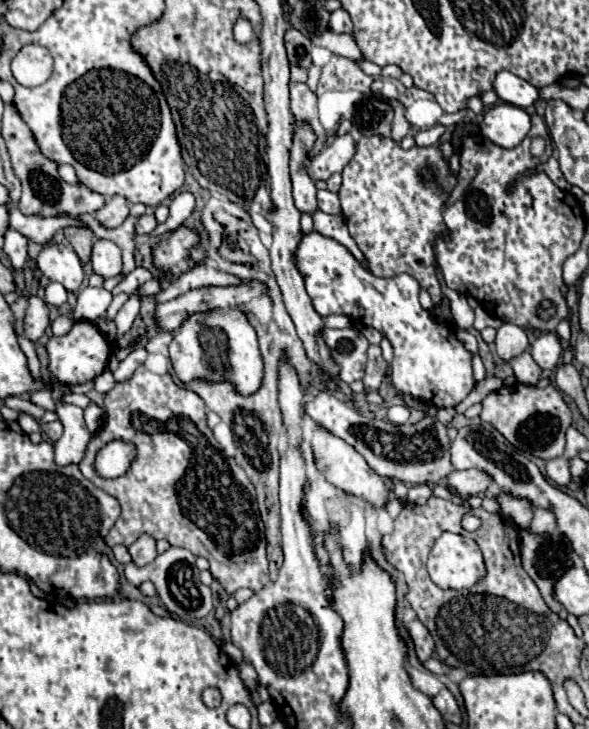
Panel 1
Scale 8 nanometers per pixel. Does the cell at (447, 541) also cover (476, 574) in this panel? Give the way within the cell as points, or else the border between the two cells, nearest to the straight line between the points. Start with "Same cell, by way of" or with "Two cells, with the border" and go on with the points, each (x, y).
Same cell, by way of (467, 555)

